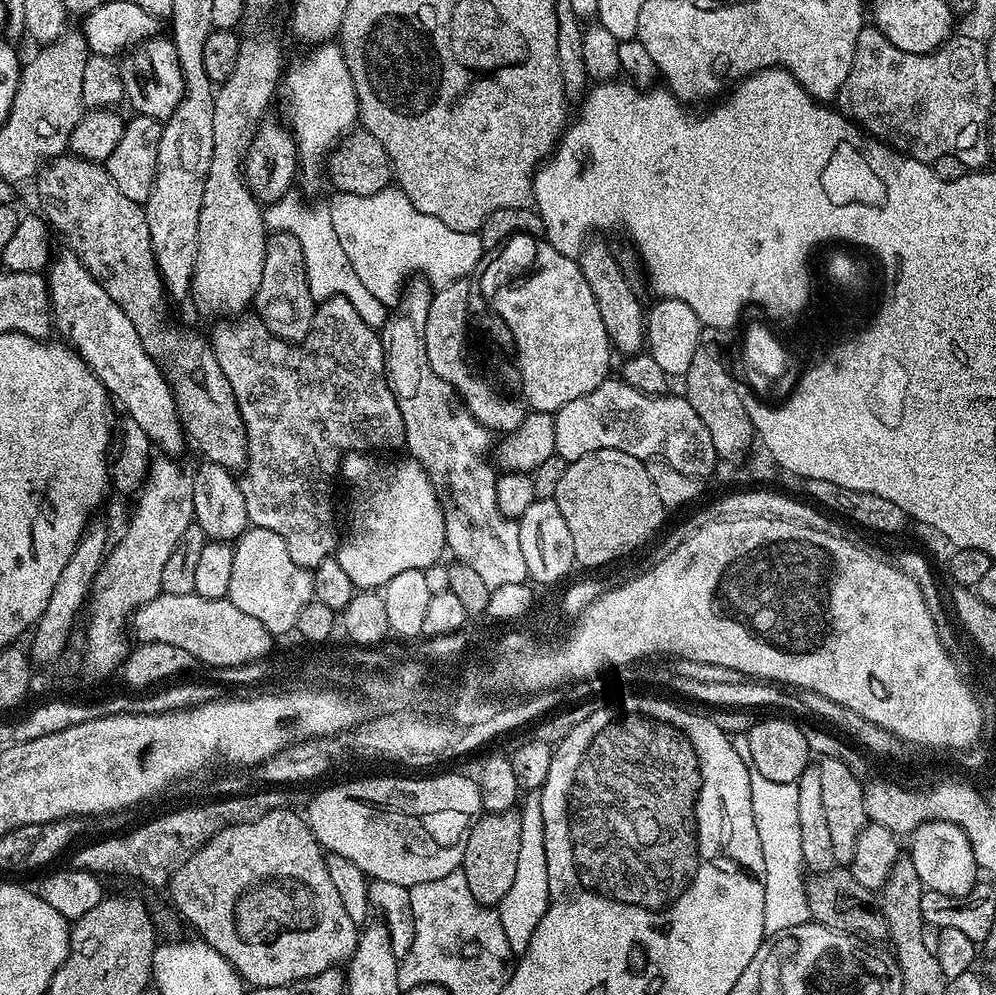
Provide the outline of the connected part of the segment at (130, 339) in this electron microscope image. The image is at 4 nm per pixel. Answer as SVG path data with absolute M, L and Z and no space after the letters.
M64 250L60 257L56 256L51 261L46 272L46 279L55 331L69 336L69 338L64 338L71 341L76 351L84 357L90 370L98 378L98 382L102 382L108 389L109 397L115 398L118 404L118 399L120 399L121 406L128 411L125 412L127 419L138 422L138 426L142 426L142 430L146 430L149 440L161 448L159 450L161 453L175 453L175 448L186 440L184 426L180 423L180 415L172 397L172 388L168 384L168 377L164 375L159 364L150 358L150 354L146 354L144 340L138 334L138 330L134 330L134 322L130 322L130 318L126 318L126 314L122 314L122 306L118 306L118 302L114 302L114 298L110 298L110 294L106 294L106 290L102 290L102 286L98 286L98 282L90 274L90 270L86 270L86 266L82 266L82 262L70 250Z

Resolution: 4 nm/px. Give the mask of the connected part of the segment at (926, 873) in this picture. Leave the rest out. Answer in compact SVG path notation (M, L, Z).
M931 820L915 828L910 833L911 840L910 855L914 862L914 870L918 870L918 878L924 883L927 891L965 896L976 887L978 869L972 843L957 824L951 824L945 820Z

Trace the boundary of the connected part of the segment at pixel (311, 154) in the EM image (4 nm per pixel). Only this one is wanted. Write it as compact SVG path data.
M324 42L311 50L313 52L297 68L289 67L287 69L286 86L288 82L288 120L292 123L290 132L296 141L298 168L306 179L316 180L322 176L326 157L332 149L357 127L360 111L358 110L358 98L356 97L354 82L348 78L348 67L339 43Z

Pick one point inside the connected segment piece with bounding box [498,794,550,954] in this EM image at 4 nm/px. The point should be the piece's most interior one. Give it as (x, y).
(522, 909)

